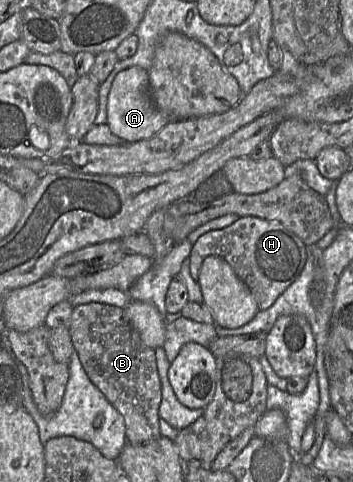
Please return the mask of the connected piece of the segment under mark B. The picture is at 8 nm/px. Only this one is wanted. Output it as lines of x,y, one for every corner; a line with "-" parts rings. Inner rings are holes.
101,303
75,306
67,329
87,376
123,416
127,444
142,445
162,436
158,414
162,390
155,351
141,342
124,308

